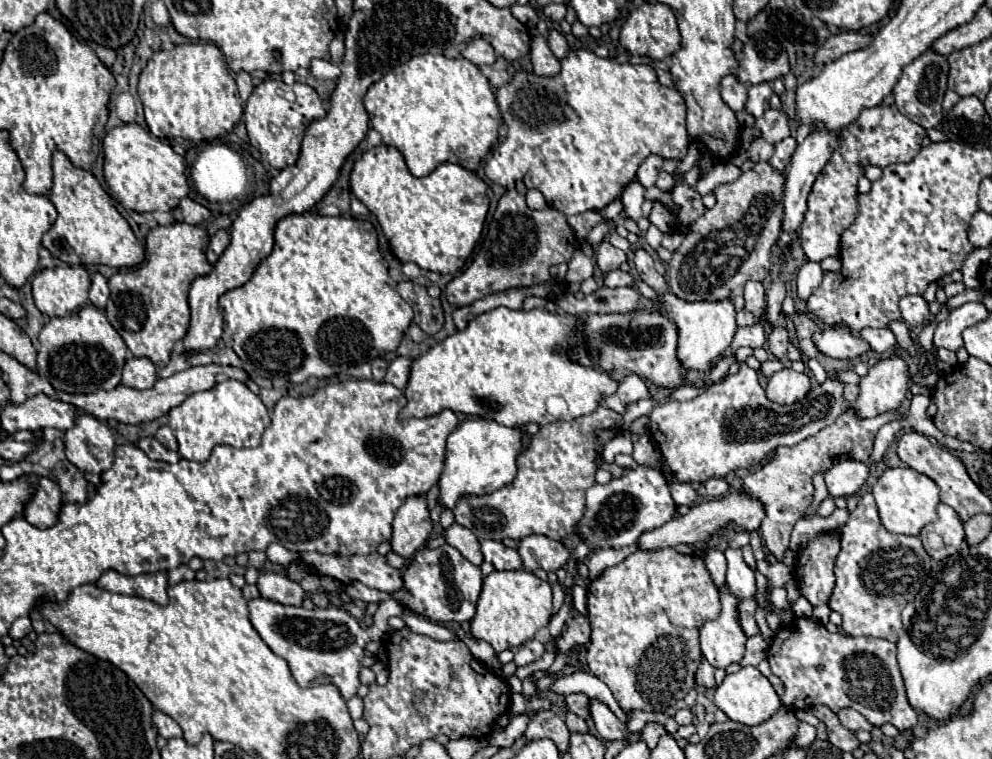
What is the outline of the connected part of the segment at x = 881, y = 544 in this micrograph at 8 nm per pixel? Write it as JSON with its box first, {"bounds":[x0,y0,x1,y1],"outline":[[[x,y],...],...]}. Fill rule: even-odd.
{"bounds":[829,491,931,643],"outline":[[[865,491],[857,509],[841,527],[841,551],[835,561],[835,589],[829,607],[843,617],[843,631],[851,637],[869,635],[897,643],[901,633],[901,609],[913,601],[931,569],[931,557],[919,537],[889,533],[875,507],[871,491]]]}

